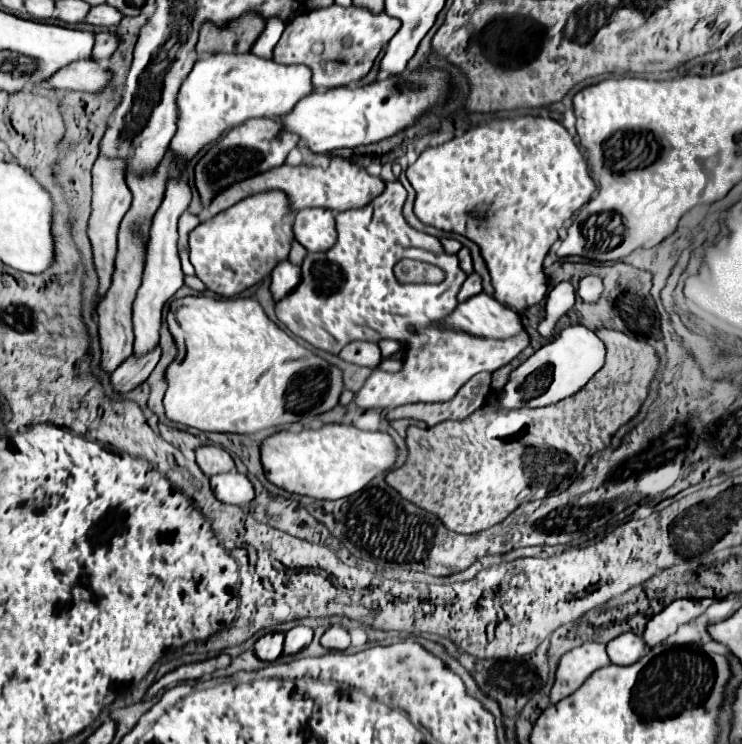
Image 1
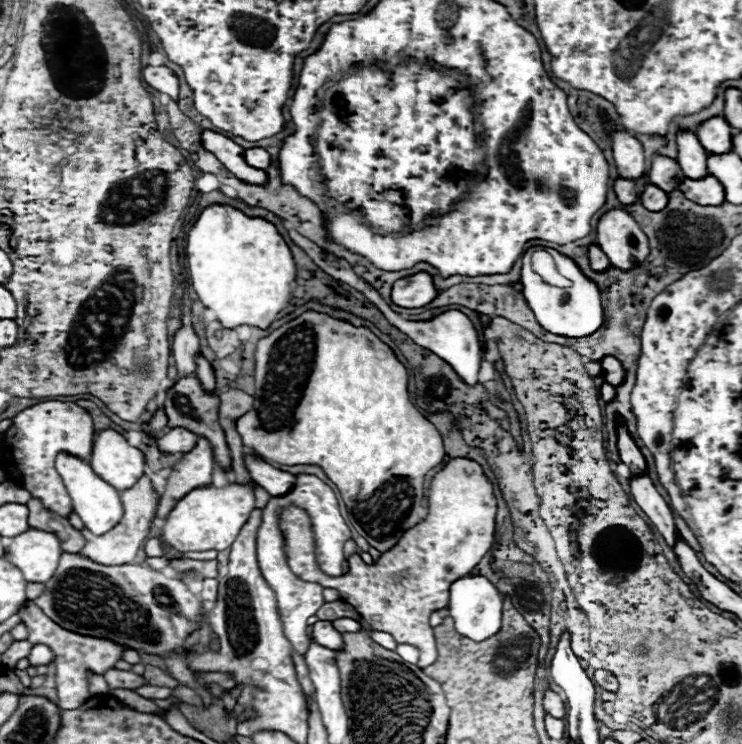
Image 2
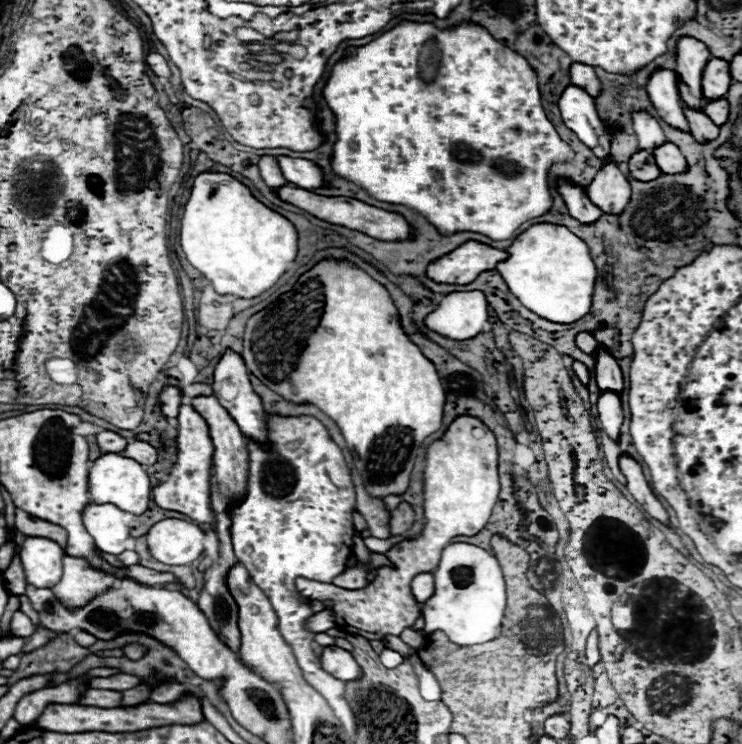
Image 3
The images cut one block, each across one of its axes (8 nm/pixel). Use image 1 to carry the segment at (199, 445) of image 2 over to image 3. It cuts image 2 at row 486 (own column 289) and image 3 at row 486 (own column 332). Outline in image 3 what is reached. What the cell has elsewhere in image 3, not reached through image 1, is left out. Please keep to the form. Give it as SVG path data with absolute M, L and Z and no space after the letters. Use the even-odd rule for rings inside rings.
M182 404L178 412L178 450L176 450L176 464L170 472L170 478L166 484L160 484L152 490L154 502L164 510L174 510L180 514L186 514L188 518L202 522L202 524L214 524L214 512L210 508L210 462L214 454L214 446L210 440L210 430L206 420L190 406Z

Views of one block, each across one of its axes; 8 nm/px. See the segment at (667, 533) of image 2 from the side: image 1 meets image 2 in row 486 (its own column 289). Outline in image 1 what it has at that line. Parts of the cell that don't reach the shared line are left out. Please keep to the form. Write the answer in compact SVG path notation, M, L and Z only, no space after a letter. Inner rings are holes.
M294 626L284 636L284 654L298 654L312 642L312 630L306 626Z

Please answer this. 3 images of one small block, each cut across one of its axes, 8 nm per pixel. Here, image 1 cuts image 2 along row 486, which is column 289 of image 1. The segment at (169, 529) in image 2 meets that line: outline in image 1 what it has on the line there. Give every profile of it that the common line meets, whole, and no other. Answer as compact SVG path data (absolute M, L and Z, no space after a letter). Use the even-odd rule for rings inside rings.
M280 190L260 192L198 224L190 234L190 262L204 286L224 298L262 282L272 268L288 258L294 242L290 224L280 224L290 214L288 196Z

